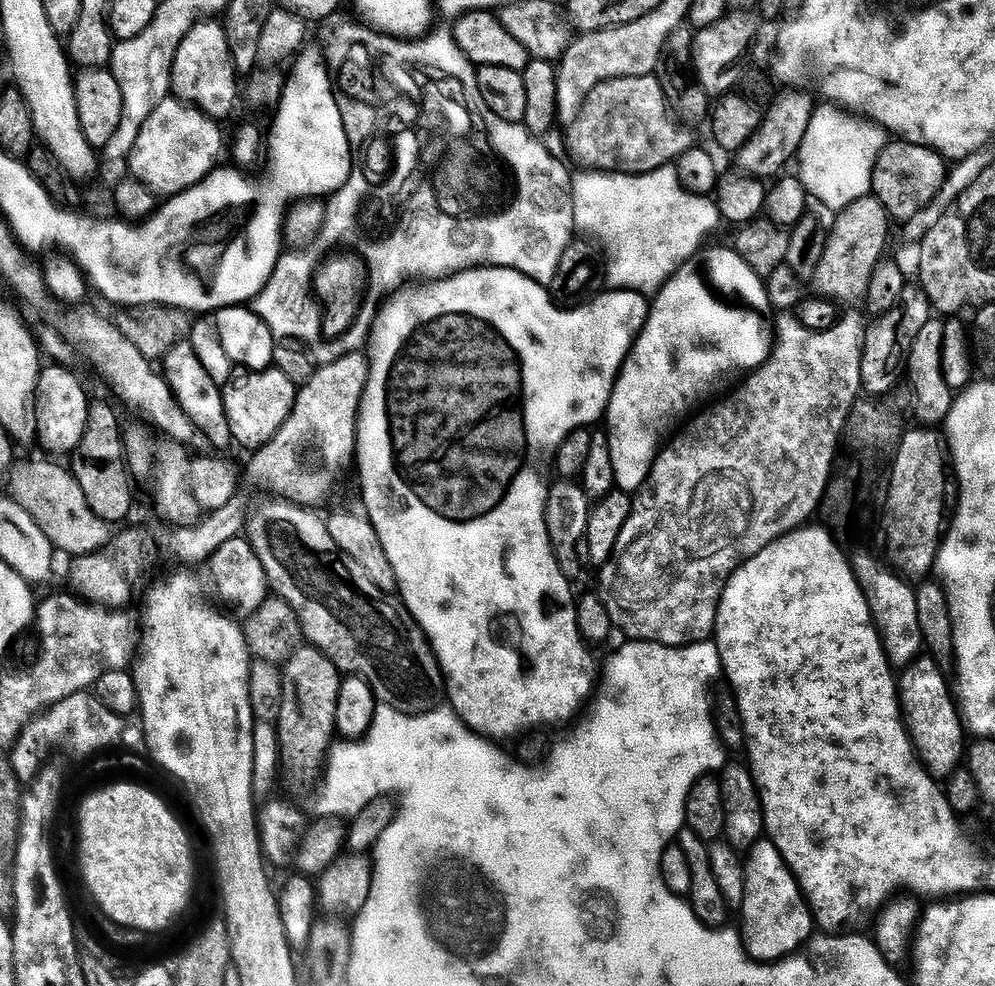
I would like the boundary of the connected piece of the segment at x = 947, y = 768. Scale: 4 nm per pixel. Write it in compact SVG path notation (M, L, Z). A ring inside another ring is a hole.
M917 658L903 669L899 677L900 710L906 717L908 737L912 739L912 747L915 748L920 763L933 778L948 778L961 767L965 759L966 728L954 696L952 700L951 694L948 693L948 684L944 681L945 673L935 659L924 659Z

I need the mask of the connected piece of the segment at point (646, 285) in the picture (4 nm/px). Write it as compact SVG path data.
M665 166L648 172L645 176L626 176L623 172L589 172L585 171L572 184L572 206L570 204L572 223L577 233L585 232L592 240L600 243L600 248L604 251L604 272L608 275L608 280L613 289L627 290L629 292L642 292L645 294L655 294L664 287L665 282L675 274L684 264L689 263L697 255L701 247L700 240L704 239L714 228L722 224L722 217L719 208L716 207L715 199L706 196L695 196L692 192L687 192L681 188L680 180L676 176L676 169L672 166Z

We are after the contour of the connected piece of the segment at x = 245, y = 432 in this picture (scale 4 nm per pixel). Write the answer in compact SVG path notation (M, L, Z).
M271 367L265 368L263 372L241 371L223 385L222 391L233 441L244 448L263 449L290 418L298 387L279 369Z

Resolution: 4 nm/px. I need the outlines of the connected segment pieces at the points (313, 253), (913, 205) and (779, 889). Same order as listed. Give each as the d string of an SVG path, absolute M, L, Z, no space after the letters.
M321 233L314 240L311 246L307 249L292 250L283 253L279 260L277 260L274 274L271 275L270 282L263 288L254 302L254 310L258 317L267 326L272 334L273 339L280 342L302 342L310 346L316 345L323 339L322 333L322 310L313 296L312 285L314 282L315 273L317 271L320 259L324 254L325 256L331 255L330 253L334 248L341 247L349 243L347 236L324 236Z
M896 138L885 143L874 166L871 195L875 196L893 221L909 222L934 202L945 179L946 161L939 152Z
M761 838L746 852L744 866L744 901L740 904L741 916L738 931L748 955L757 962L775 962L801 951L803 944L814 933L812 911L786 866L782 854L771 840Z

